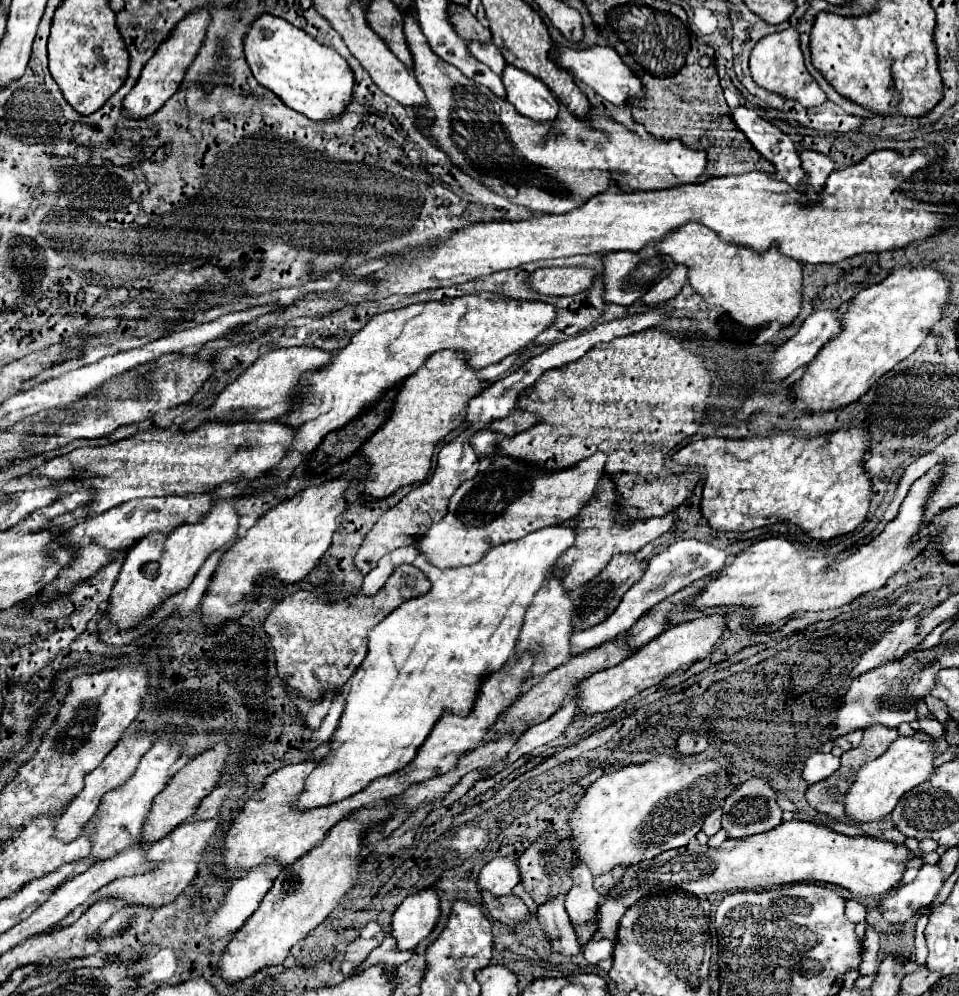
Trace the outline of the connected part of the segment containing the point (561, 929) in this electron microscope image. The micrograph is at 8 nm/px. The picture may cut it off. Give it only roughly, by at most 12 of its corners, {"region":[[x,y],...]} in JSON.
{"region":[[564,896],[538,906],[538,922],[560,954],[580,952]]}

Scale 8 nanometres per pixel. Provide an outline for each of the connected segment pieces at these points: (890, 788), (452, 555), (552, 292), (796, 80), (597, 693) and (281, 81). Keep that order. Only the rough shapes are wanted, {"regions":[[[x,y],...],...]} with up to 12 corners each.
{"regions":[[[926,732],[900,736],[864,764],[844,808],[872,822],[934,772]],[[606,452],[546,470],[496,454],[420,538],[436,568],[576,518]],[[538,268],[530,286],[544,296],[588,290],[592,268]],[[798,30],[764,36],[750,54],[758,86],[806,108],[826,102],[806,70]],[[724,614],[670,626],[576,688],[578,708],[608,712],[710,656]],[[288,20],[244,36],[254,78],[310,120],[352,100],[346,60]]]}

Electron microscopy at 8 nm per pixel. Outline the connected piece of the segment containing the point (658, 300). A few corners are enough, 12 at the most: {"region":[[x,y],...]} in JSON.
{"region":[[676,266],[652,286],[644,304],[656,306],[674,298],[688,282],[688,266]]}

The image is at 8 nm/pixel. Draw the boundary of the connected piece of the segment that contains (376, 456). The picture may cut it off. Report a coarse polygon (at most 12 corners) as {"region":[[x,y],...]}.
{"region":[[458,350],[400,386],[360,450],[384,498],[424,482],[436,442],[468,424],[486,382]]}

